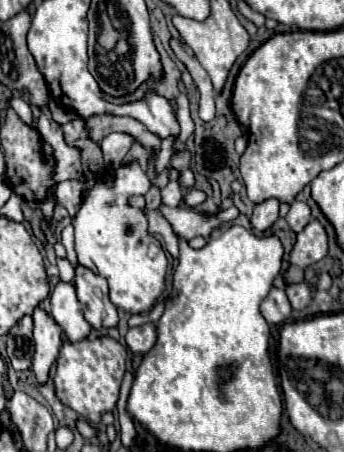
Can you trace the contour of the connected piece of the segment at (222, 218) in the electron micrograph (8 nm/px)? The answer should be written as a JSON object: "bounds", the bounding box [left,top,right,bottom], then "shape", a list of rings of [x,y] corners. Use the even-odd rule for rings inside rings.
{"bounds":[162,205,240,239],"shape":[[[233,205],[228,209],[220,209],[216,213],[204,213],[204,211],[190,211],[190,209],[172,209],[172,207],[162,207],[164,217],[170,221],[172,229],[176,235],[184,239],[192,237],[210,237],[214,231],[218,231],[224,223],[234,221],[240,211]]]}

